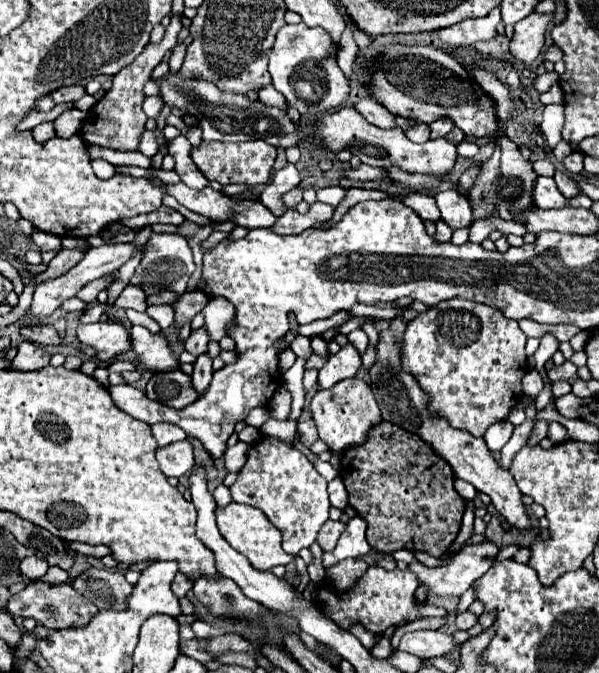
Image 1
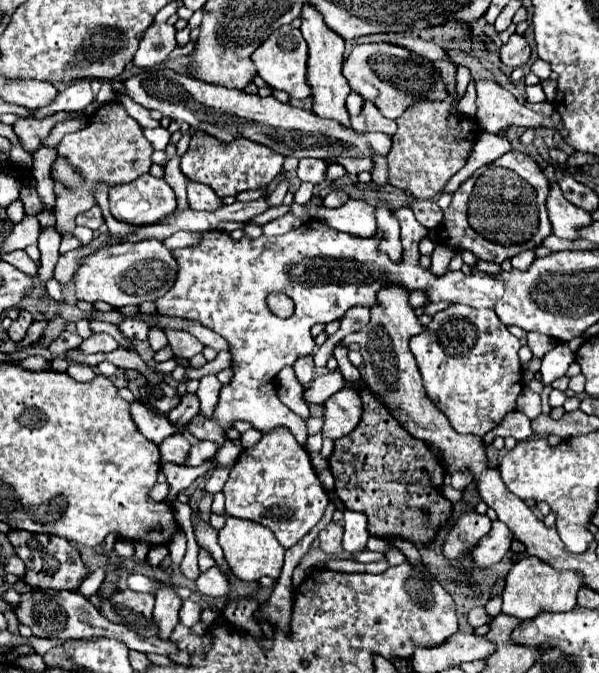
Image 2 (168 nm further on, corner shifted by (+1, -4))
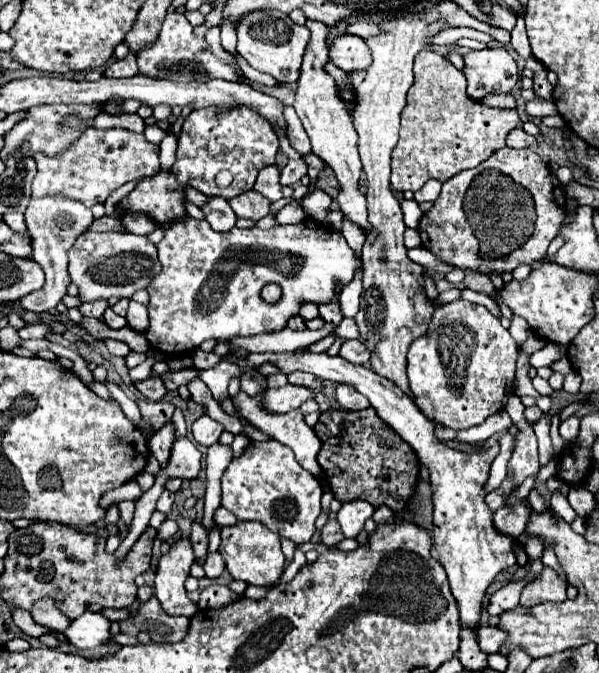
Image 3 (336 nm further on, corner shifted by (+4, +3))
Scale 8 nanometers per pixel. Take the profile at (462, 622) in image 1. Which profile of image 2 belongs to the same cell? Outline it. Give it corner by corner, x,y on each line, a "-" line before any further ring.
475,607
475,609
471,609
471,613
469,613
469,623
473,625
473,627
481,627
483,623
487,623
489,621
489,615
487,615
487,609
485,607

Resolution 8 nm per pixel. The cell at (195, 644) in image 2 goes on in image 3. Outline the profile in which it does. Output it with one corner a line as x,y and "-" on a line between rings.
154,596
148,602
138,604
136,612
132,614
132,622
140,632
148,632
150,638
160,644
184,640
190,628
190,620
186,616
168,616

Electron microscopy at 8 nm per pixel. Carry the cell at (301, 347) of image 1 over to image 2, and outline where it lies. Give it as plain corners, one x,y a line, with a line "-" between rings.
309,355
309,357
303,357
301,361
297,361
297,365
293,365
293,369
295,369
295,375
297,375
297,381
301,383
301,385
307,385
307,383
311,383
313,381
313,355

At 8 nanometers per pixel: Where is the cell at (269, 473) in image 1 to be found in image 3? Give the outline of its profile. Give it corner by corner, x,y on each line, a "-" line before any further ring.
278,440
250,442
242,456
234,458
222,476
222,506
238,520
258,520
282,538
294,544
304,544
314,534
322,498
320,482
302,466
298,466
294,452

